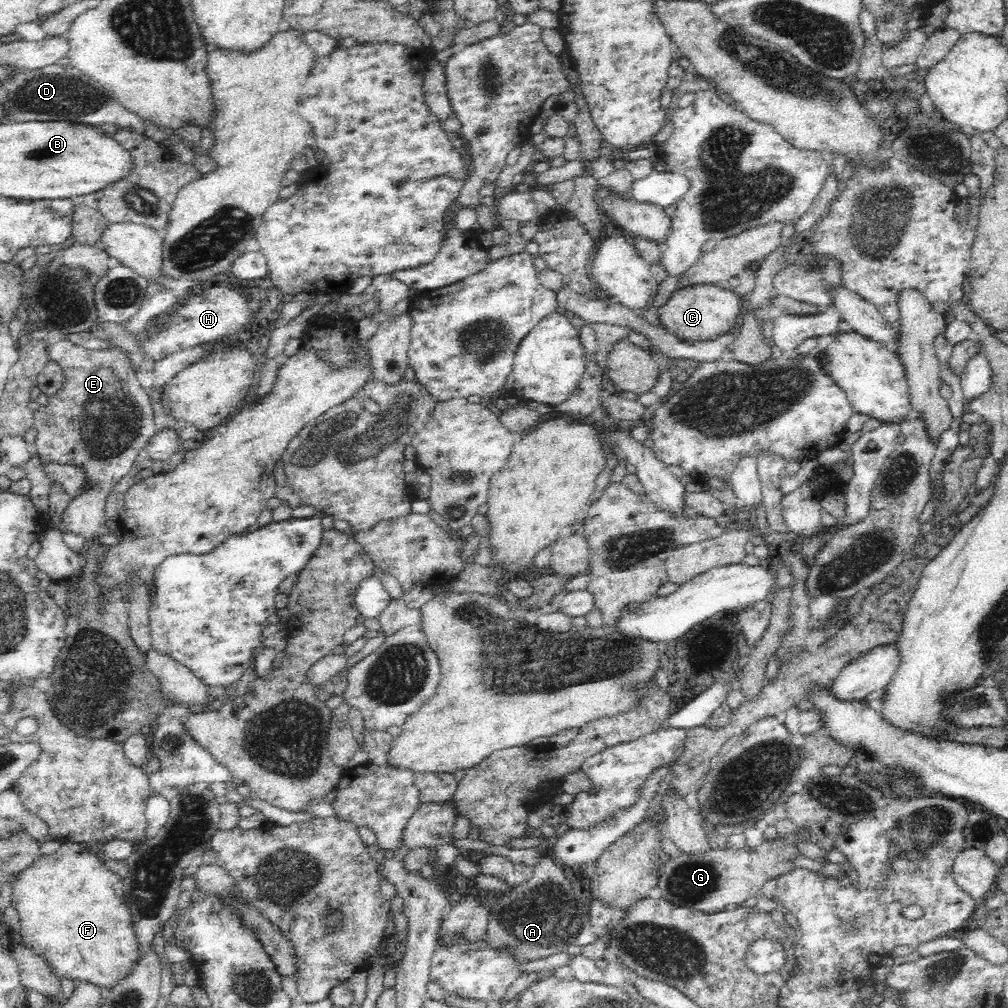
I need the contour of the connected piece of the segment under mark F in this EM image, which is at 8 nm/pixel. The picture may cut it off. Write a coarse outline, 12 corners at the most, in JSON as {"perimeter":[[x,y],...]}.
{"perimeter":[[64,841],[12,882],[25,989],[137,960],[122,880]]}

